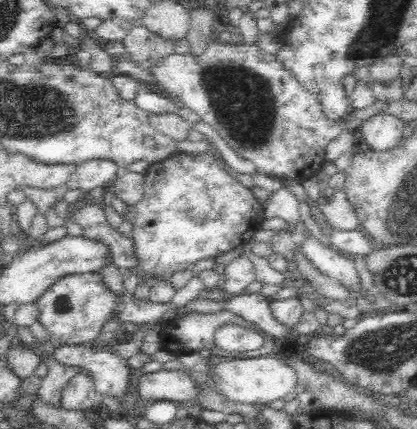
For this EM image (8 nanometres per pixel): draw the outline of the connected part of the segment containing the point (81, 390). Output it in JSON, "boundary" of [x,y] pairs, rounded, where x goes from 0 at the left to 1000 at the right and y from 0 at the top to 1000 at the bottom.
{"boundary":[[[185,865],[163,883],[149,918],[153,951],[201,958],[209,951],[228,951],[245,937],[228,907],[223,881],[211,867]]]}

